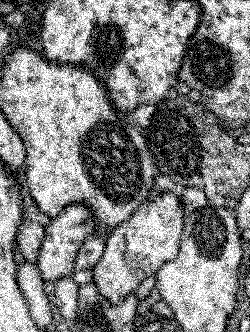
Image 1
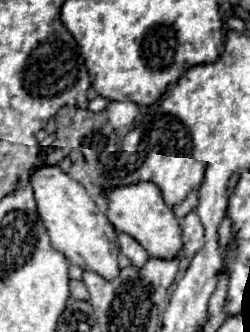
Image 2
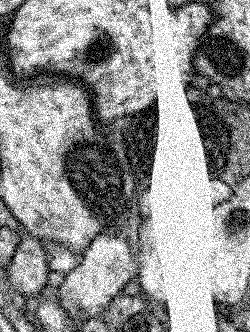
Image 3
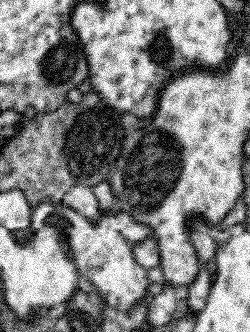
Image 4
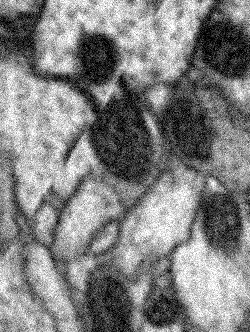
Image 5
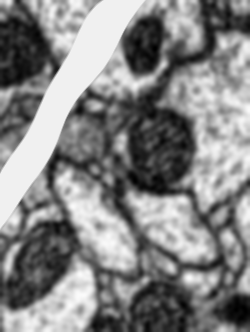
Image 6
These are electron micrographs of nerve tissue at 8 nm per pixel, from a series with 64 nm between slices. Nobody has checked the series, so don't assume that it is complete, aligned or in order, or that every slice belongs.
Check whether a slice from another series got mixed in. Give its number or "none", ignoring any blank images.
none

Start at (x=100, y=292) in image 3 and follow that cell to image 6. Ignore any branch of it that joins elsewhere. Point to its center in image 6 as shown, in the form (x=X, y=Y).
(x=108, y=239)

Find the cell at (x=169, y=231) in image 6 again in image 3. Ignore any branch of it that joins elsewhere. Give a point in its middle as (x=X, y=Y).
(x=26, y=274)

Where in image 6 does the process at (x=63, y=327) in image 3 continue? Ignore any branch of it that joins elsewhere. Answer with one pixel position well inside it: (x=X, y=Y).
(x=197, y=282)

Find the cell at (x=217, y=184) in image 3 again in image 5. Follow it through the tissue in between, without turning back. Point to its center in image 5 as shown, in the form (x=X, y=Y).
(x=212, y=187)

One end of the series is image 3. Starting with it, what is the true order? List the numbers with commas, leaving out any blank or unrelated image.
3, 4, 1, 5, 2, 6

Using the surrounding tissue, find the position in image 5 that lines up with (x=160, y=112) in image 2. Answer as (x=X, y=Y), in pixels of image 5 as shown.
(x=122, y=93)

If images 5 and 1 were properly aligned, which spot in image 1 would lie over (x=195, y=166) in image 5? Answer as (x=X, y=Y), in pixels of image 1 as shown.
(x=183, y=181)

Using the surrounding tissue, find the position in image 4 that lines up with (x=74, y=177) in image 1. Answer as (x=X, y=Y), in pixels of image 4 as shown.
(x=192, y=178)

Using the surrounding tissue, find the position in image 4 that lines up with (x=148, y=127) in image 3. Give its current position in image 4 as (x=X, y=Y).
(x=105, y=126)

